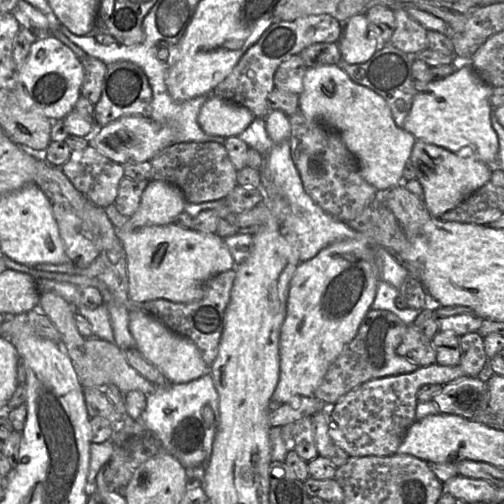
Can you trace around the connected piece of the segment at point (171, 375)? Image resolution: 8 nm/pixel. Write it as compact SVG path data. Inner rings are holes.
M142 308L130 309L129 329L136 342L136 348L163 374L168 383L187 383L210 372L210 366L205 363L192 340L172 332Z

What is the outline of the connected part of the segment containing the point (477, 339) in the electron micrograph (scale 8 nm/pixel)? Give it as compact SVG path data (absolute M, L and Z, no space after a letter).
M471 332L459 339L461 349L459 367L466 376L477 377L489 364L483 337L478 332Z

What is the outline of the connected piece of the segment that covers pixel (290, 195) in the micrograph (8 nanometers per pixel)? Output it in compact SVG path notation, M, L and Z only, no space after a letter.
M256 118L238 137L262 157L261 188L263 189L265 184L273 184L287 199L287 214L281 226L281 233L298 248L300 263L313 259L322 249L336 241L355 238L360 234L346 222L333 219L325 213L306 193L291 158L289 139L274 143L267 134L266 123L262 118Z

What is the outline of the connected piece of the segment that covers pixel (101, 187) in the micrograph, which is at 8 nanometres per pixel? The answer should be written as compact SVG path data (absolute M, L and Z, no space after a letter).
M90 145L71 151L61 170L79 192L102 208L115 203L119 184L124 178L122 165L106 158Z

